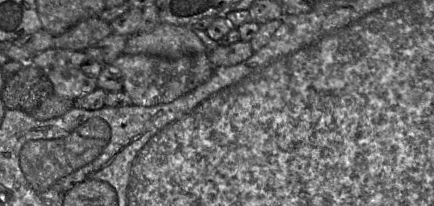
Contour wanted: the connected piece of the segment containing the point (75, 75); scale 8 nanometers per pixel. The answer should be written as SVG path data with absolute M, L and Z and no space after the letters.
M51 47L33 56L34 64L43 68L54 86L54 94L76 100L95 90L103 65L81 50Z

